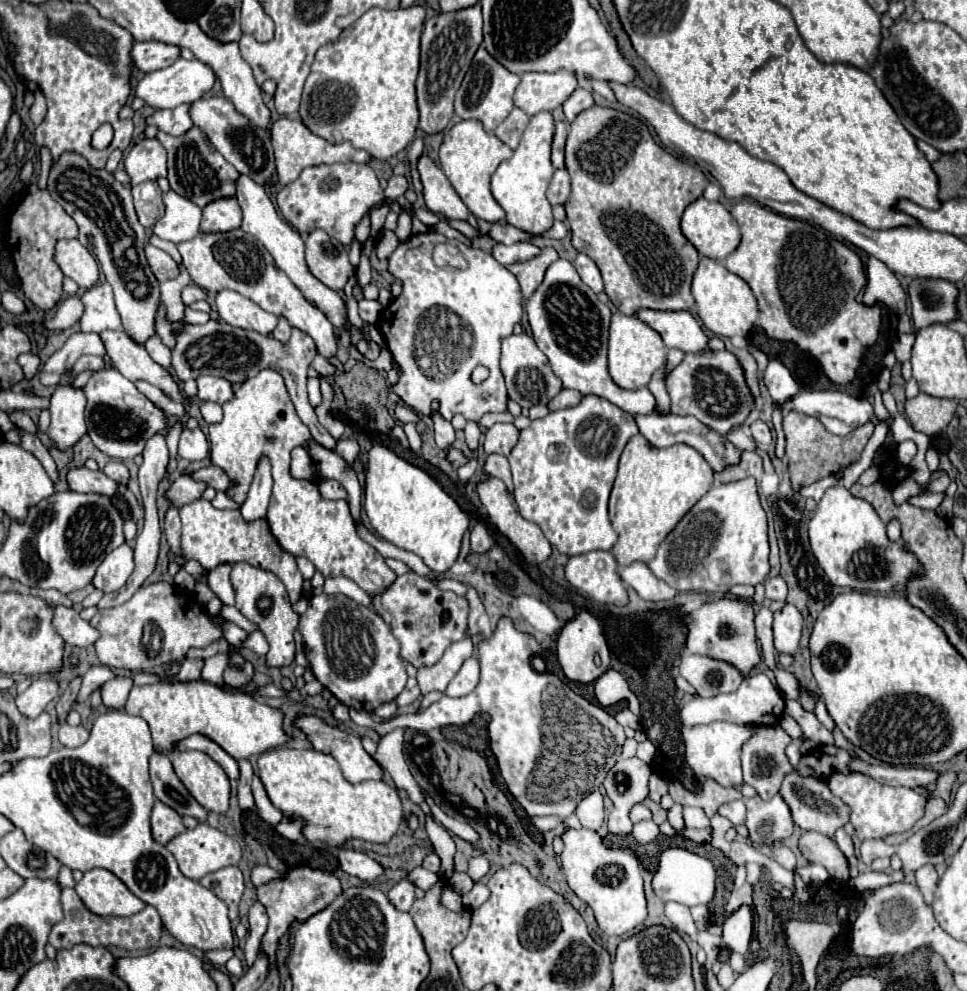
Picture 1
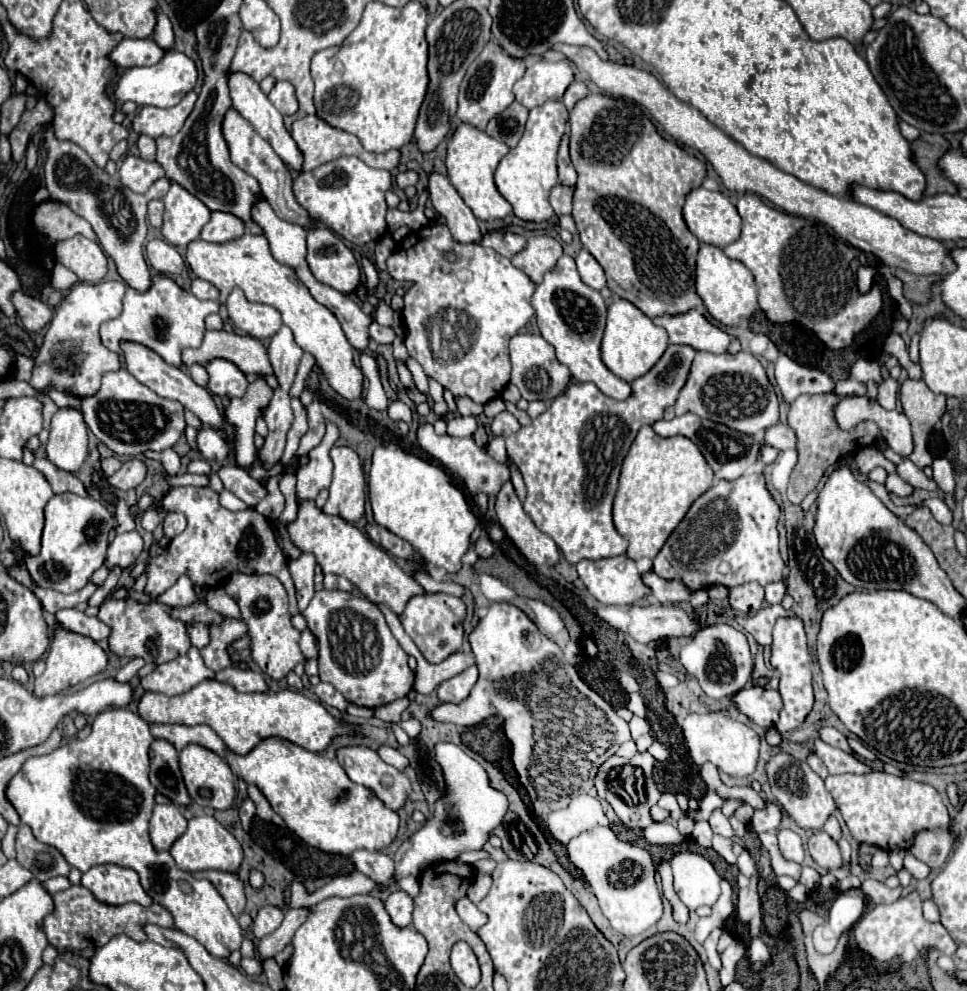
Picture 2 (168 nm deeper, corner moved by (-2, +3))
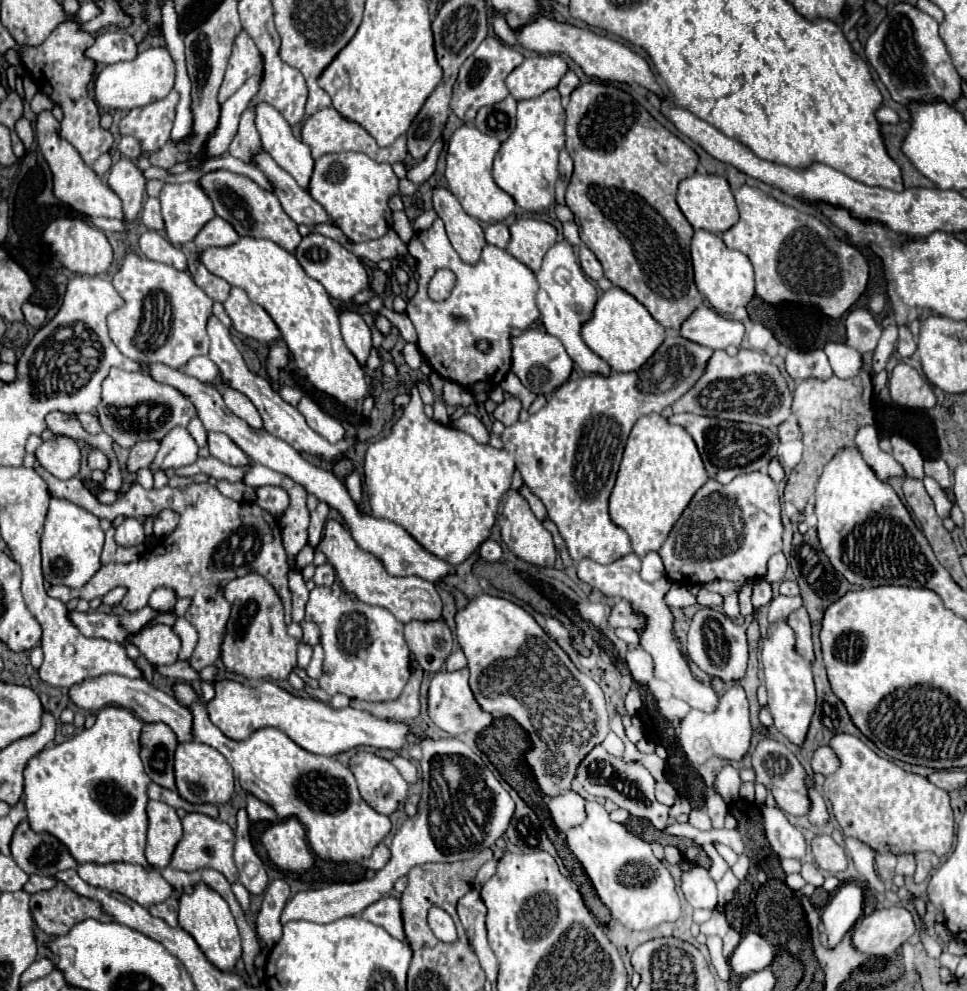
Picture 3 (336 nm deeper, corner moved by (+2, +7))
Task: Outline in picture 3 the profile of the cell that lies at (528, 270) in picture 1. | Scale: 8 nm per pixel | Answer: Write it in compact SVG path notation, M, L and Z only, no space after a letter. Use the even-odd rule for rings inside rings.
M524 218L518 220L510 226L510 244L508 244L508 252L520 260L522 264L526 264L534 274L538 272L542 258L546 256L546 252L556 244L556 228L548 222L540 222L540 220L532 220L532 218Z

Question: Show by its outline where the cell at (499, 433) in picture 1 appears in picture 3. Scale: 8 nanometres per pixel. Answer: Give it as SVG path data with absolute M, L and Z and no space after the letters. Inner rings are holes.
M506 398L502 404L498 404L498 408L494 410L494 418L500 420L504 426L512 426L518 420L518 412L520 412L522 404L518 398Z

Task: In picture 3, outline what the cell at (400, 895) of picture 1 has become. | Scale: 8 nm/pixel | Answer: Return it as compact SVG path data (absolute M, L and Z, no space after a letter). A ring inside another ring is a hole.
M392 896L380 898L378 902L370 904L362 912L362 916L366 920L382 926L394 938L398 938L398 940L404 940L406 938L404 924L402 924L402 910L400 910L400 900L398 898L392 898Z

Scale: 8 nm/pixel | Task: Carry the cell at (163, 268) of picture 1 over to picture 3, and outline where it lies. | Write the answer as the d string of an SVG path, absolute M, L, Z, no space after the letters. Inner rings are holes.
M148 230L140 236L140 250L146 258L154 260L154 262L162 262L168 264L176 270L184 270L186 268L186 256L174 248L166 238L162 238L158 232Z

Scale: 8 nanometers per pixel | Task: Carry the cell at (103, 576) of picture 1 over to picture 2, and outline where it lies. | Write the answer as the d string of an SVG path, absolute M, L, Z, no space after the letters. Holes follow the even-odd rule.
M132 530L132 532L124 532L118 534L112 542L112 546L108 548L108 556L106 556L106 566L112 570L112 566L122 566L122 568L130 568L138 556L142 552L142 536Z

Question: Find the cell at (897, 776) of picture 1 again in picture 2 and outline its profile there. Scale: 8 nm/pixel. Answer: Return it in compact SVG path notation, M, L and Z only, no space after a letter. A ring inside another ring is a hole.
M822 740L816 742L816 754L820 756L820 760L824 762L824 766L828 768L830 774L846 774L846 772L852 772L852 774L864 774L864 772L870 772L872 768L862 762L860 758L856 756L850 756L846 752L842 752L840 748L834 748L830 744L824 744Z

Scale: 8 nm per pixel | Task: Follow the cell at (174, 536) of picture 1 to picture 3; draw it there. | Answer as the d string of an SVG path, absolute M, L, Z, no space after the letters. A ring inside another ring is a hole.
M162 510L154 520L154 534L156 538L164 538L172 534L178 526L178 514L174 510Z

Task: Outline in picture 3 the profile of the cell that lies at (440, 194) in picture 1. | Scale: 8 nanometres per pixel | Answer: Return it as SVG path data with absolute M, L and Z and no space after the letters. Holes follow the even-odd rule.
M434 188L434 210L446 226L450 244L466 264L474 264L484 248L484 230L480 222L464 212L458 198L448 188Z

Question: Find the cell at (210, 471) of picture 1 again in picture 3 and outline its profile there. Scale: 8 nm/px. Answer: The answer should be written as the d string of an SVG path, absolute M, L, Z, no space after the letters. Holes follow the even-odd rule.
M278 486L256 488L256 496L258 496L258 506L268 510L272 516L282 516L286 512L286 508L288 508L286 492L282 488L278 488Z

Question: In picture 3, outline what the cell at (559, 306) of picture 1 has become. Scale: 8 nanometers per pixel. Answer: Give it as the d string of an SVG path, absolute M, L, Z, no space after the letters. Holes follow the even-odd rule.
M560 240L556 242L544 256L544 262L542 262L542 268L540 272L536 274L538 278L538 284L540 284L540 290L538 290L538 296L536 296L536 304L538 304L538 310L542 314L542 324L546 328L548 334L556 336L568 356L572 358L572 362L588 372L588 374L600 374L600 376L610 376L612 370L610 366L600 358L596 356L582 340L582 324L586 324L586 320L590 320L592 312L594 312L594 304L598 300L598 292L596 292L596 286L592 284L592 280L588 280L578 264L578 258L570 246L568 240Z

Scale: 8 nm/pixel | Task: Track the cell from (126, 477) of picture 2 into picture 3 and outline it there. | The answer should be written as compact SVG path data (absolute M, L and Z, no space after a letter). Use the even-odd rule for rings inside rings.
M138 442L132 450L130 450L130 456L126 460L126 470L130 474L138 472L140 468L148 468L152 462L154 462L154 456L160 448L160 442Z

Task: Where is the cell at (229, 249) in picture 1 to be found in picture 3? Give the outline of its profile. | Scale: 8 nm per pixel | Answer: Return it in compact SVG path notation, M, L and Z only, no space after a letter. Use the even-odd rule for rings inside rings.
M244 236L226 248L202 250L198 260L210 274L224 278L230 286L240 286L252 302L260 304L272 316L290 348L290 354L294 356L296 366L306 372L308 380L320 392L326 392L340 402L362 400L368 394L366 374L342 340L338 312L332 306L328 292L322 284L306 276L298 260L288 250L266 238Z

